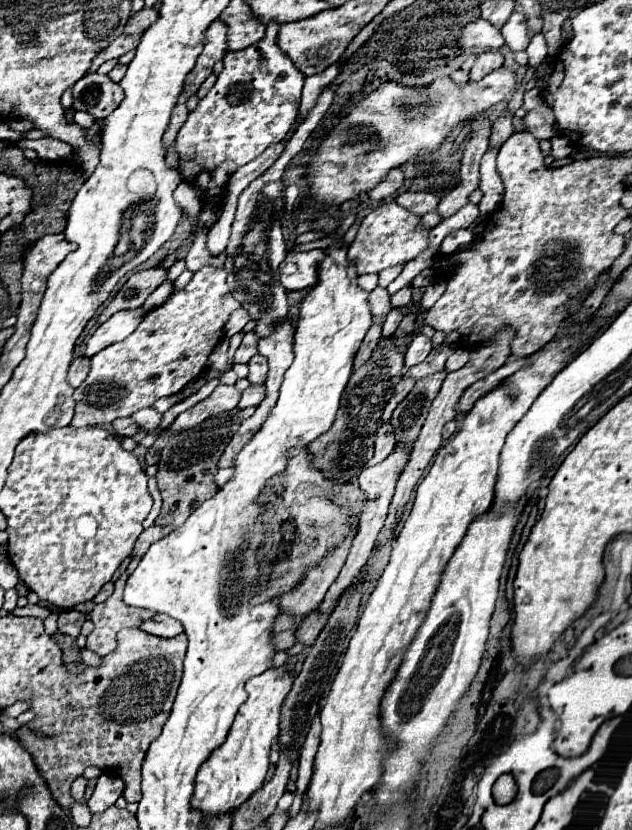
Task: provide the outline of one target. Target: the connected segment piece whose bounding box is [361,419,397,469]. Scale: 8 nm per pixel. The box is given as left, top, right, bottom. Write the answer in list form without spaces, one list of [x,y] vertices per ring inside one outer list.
[[[391,419],[389,421],[381,421],[377,431],[375,431],[375,455],[371,461],[363,463],[361,469],[367,469],[367,467],[373,467],[377,463],[381,463],[385,457],[389,457],[389,453],[393,451],[397,439],[395,439],[395,429],[391,425]]]

